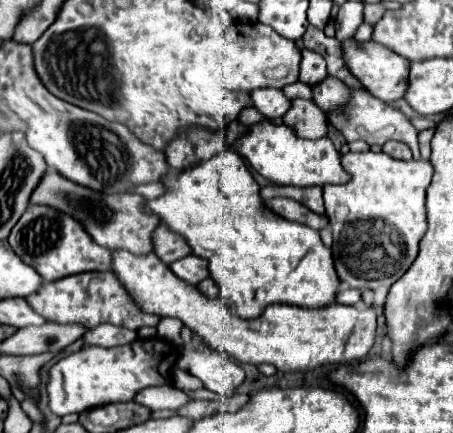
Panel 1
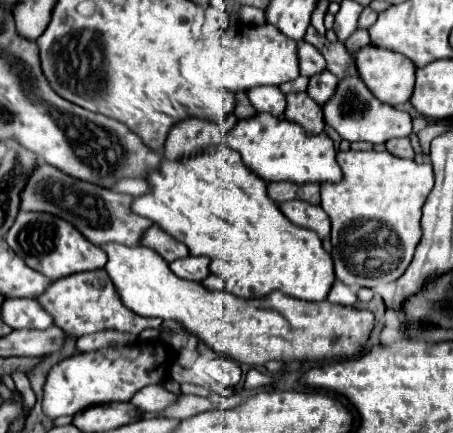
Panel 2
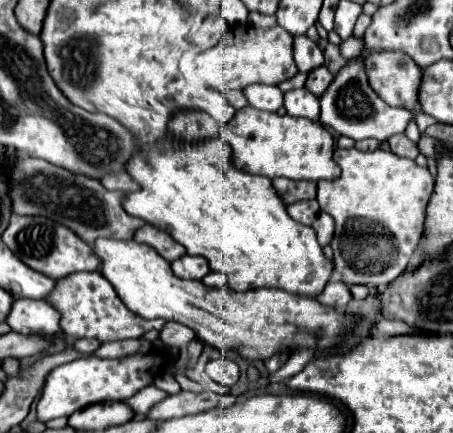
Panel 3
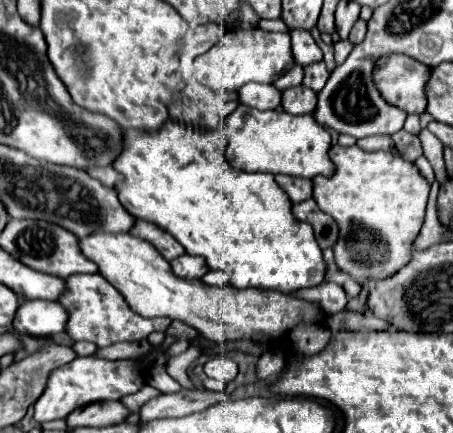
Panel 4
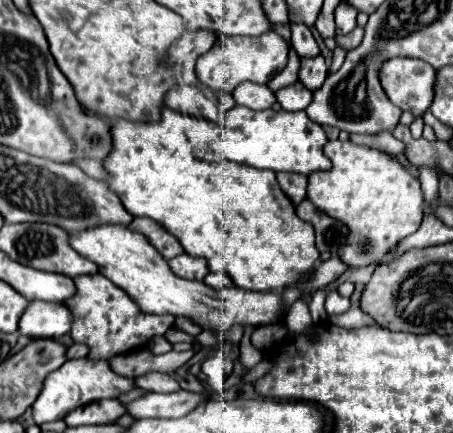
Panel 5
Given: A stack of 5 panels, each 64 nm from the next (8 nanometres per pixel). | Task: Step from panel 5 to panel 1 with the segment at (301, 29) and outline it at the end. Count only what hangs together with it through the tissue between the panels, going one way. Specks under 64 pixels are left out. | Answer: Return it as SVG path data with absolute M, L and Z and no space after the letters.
M302 48L302 62L300 62L300 80L306 84L316 84L328 76L326 60L308 48Z

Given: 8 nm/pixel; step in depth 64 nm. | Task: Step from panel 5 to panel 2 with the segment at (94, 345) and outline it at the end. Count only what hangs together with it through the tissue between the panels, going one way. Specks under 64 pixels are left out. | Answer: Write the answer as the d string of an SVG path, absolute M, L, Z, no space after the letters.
M106 270L78 272L78 274L64 276L64 278L52 282L48 292L44 292L44 296L40 296L36 300L44 308L48 308L48 312L54 316L54 324L72 338L80 338L84 334L94 334L94 332L104 332L104 330L116 330L116 332L138 336L142 330L160 328L160 324L162 324L160 318L144 318L144 316L138 316L132 310L128 310L122 304Z

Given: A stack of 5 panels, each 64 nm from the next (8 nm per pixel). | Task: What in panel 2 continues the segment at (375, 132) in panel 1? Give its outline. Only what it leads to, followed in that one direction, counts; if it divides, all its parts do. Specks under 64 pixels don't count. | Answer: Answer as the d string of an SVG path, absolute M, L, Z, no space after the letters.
M358 74L342 78L336 86L334 96L322 106L322 110L324 110L324 122L328 126L332 126L344 140L350 140L350 142L366 140L366 142L372 142L372 144L382 144L390 138L408 136L412 132L410 114L380 102L368 90L368 86L364 86L364 80Z

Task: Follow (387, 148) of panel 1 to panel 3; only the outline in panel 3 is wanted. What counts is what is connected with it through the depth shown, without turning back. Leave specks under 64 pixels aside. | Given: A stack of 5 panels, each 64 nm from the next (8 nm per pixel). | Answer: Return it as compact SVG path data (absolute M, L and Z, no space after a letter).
M396 134L396 136L388 138L388 144L390 144L390 150L392 150L396 156L412 158L412 160L418 156L418 146L416 146L406 134Z

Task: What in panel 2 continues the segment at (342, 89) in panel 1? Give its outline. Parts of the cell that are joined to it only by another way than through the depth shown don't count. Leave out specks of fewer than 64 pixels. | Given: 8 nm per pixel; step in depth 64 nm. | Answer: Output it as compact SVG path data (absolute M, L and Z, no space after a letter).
M328 70L320 72L318 76L312 76L310 78L310 84L308 84L308 94L318 102L318 104L324 104L336 90L336 84L338 84L338 78L334 74L330 74Z

